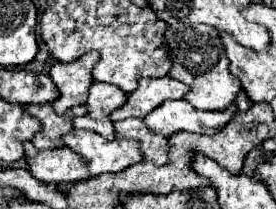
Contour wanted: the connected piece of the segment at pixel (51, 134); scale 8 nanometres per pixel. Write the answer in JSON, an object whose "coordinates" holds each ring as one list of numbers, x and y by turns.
{"coordinates":[[24,105,22,109,40,121,40,131,32,139,36,149,62,147,64,143,60,137,72,129,72,117,86,113,84,105,68,109,68,113,64,115,56,115,52,105]]}

